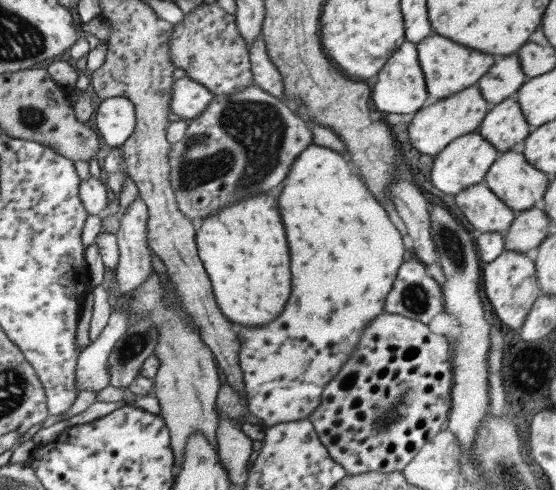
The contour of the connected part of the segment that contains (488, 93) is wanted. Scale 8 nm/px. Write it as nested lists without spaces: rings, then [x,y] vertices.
[[[511,54],[495,62],[475,85],[489,107],[493,107],[508,97],[514,97],[513,92],[519,90],[523,80],[527,77],[519,68],[517,58]]]

